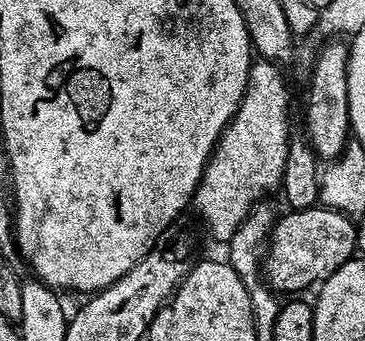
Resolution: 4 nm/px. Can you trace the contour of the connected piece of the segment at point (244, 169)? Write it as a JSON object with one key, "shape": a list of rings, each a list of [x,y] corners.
{"shape":[[[262,58],[251,65],[247,79],[247,89],[243,101],[239,103],[235,116],[227,124],[227,129],[215,143],[211,157],[207,159],[207,168],[193,197],[193,208],[199,211],[207,228],[223,242],[230,241],[231,235],[238,230],[241,222],[250,214],[252,208],[264,199],[266,192],[271,192],[283,183],[287,146],[292,139],[291,133],[291,92],[287,89],[287,80],[283,77],[284,69],[280,65]]]}

